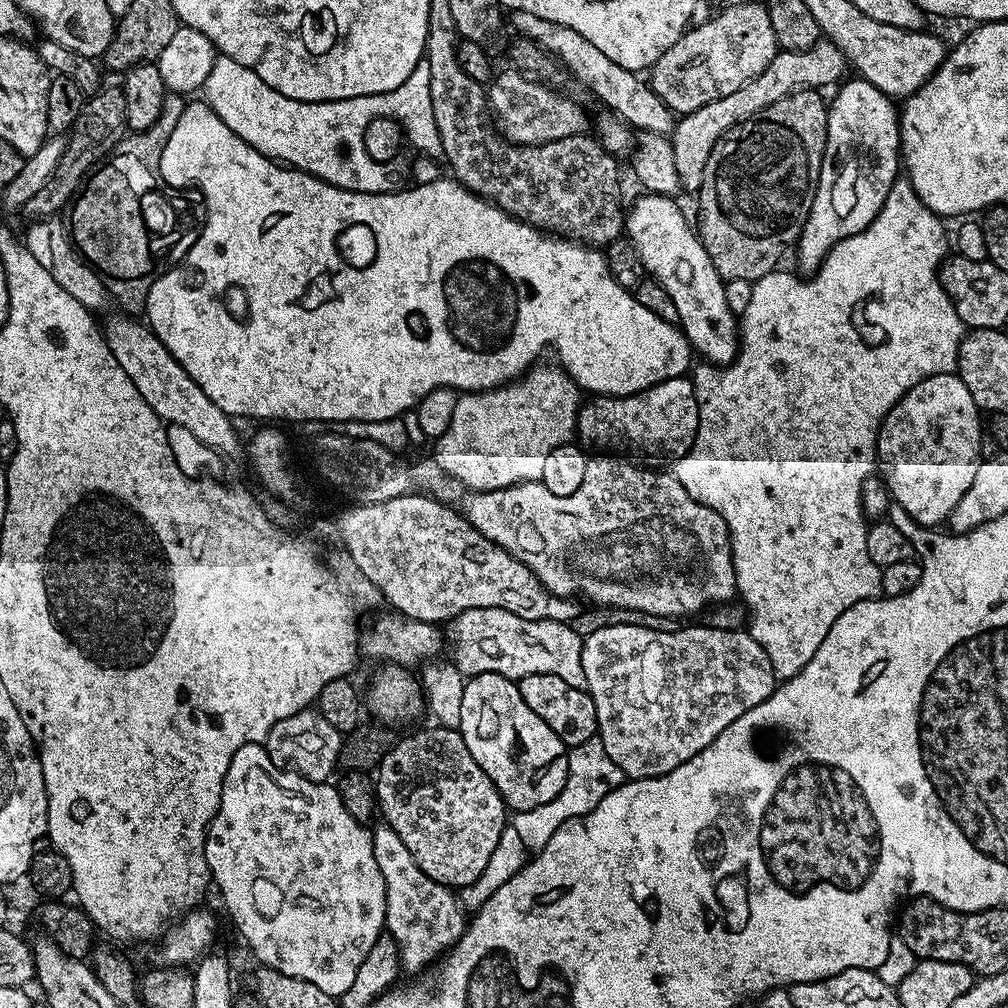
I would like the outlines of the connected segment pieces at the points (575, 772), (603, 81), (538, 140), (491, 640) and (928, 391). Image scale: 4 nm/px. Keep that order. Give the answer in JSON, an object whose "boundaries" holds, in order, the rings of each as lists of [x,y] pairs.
{"boundaries":[[[[594,735],[586,742],[575,745],[567,753],[567,758],[568,777],[562,790],[554,799],[529,812],[511,813],[510,826],[514,830],[518,830],[525,849],[544,848],[546,842],[550,842],[550,838],[554,838],[554,830],[558,830],[558,826],[562,826],[562,822],[584,816],[590,810],[594,810],[594,806],[598,806],[598,802],[602,802],[602,798],[606,798],[606,794],[610,794],[610,790],[623,784],[626,779],[624,771],[614,763],[610,754],[606,754],[606,746],[602,746],[599,735]]],[[[526,10],[512,12],[510,24],[517,28],[519,35],[526,40],[533,40],[539,48],[555,56],[569,73],[580,79],[584,88],[589,88],[609,113],[615,114],[625,124],[640,132],[656,132],[668,134],[674,127],[674,114],[660,101],[651,83],[640,81],[635,72],[618,66],[618,62],[610,62],[602,50],[597,50],[591,42],[586,42],[578,30],[570,30],[570,26],[562,26],[558,22],[546,22],[546,18],[538,18],[538,14],[529,14]]],[[[519,70],[511,71],[497,71],[486,88],[487,107],[494,117],[494,127],[505,140],[515,145],[546,144],[589,131],[590,116],[588,120],[582,105],[575,104],[555,87],[534,80]]],[[[475,608],[474,610],[466,610],[462,614],[458,614],[447,625],[447,628],[446,640],[447,643],[448,640],[452,643],[451,663],[455,665],[457,671],[465,678],[471,678],[478,674],[482,674],[483,672],[493,672],[494,674],[502,674],[508,680],[519,682],[523,676],[529,676],[530,674],[554,674],[558,678],[562,678],[562,682],[570,682],[570,686],[587,689],[586,670],[582,670],[582,646],[584,645],[584,642],[582,637],[574,632],[571,623],[563,620],[531,620],[530,618],[522,618],[518,614],[510,614],[510,610],[506,610],[505,608]]],[[[947,372],[937,376],[927,376],[918,382],[886,414],[876,433],[876,462],[879,475],[888,488],[888,495],[912,520],[925,524],[932,530],[943,525],[949,514],[958,506],[962,494],[970,490],[974,474],[980,465],[980,441],[982,439],[982,413],[977,408],[970,390],[960,380],[959,375]]]]}

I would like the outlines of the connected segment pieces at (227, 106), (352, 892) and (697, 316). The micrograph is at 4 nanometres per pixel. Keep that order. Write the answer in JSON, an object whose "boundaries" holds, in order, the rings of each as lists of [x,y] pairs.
{"boundaries":[[[[217,55],[202,89],[203,99],[212,107],[230,132],[238,134],[254,150],[284,166],[299,168],[357,194],[378,192],[389,187],[385,165],[370,158],[364,135],[366,126],[379,116],[388,116],[397,121],[403,135],[420,154],[442,153],[442,139],[434,122],[430,102],[430,62],[422,59],[414,66],[410,78],[389,92],[370,94],[345,100],[326,102],[302,102],[278,94],[254,70],[234,62],[234,58]]],[[[243,744],[234,754],[230,762],[230,770],[224,775],[224,785],[220,795],[220,805],[216,808],[216,816],[208,826],[208,836],[204,840],[204,853],[208,863],[211,883],[220,891],[240,936],[252,947],[254,955],[265,968],[273,968],[290,978],[302,978],[306,982],[314,982],[318,990],[326,990],[326,994],[337,998],[344,995],[354,986],[354,978],[358,978],[358,966],[370,954],[370,946],[380,941],[386,925],[386,882],[382,878],[382,870],[378,870],[378,861],[374,856],[372,832],[360,824],[346,810],[339,790],[328,782],[307,780],[297,772],[285,770],[276,765],[270,758],[264,744]]],[[[641,194],[626,212],[626,236],[634,242],[645,273],[658,281],[670,294],[678,309],[678,324],[701,361],[717,366],[732,363],[738,347],[738,318],[726,306],[725,281],[720,279],[710,254],[702,246],[699,235],[688,225],[671,196]]]]}

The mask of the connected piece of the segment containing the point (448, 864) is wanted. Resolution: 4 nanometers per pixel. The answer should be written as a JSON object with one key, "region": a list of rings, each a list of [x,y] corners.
{"region":[[[433,727],[424,728],[421,732],[416,732],[413,736],[406,737],[405,740],[404,737],[397,739],[391,750],[382,758],[380,767],[374,776],[376,802],[383,823],[392,828],[394,834],[398,834],[398,838],[402,838],[402,843],[405,844],[406,850],[410,850],[414,862],[418,862],[418,866],[422,866],[424,873],[434,882],[445,884],[445,886],[453,890],[463,890],[480,877],[482,870],[486,870],[486,862],[492,860],[494,846],[499,845],[498,838],[502,838],[502,830],[506,827],[506,805],[503,798],[500,797],[499,790],[494,786],[494,782],[490,782],[490,778],[482,770],[482,766],[478,766],[478,762],[474,762],[474,758],[470,754],[470,750],[466,750],[466,742],[460,737],[459,731],[455,728]]]}

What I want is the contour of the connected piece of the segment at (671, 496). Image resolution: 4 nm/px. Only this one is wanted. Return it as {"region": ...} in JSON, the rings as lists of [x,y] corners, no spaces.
{"region":[[[600,454],[589,459],[582,486],[574,494],[555,496],[542,483],[525,482],[502,490],[469,491],[462,512],[490,542],[521,560],[553,596],[681,618],[703,608],[727,605],[737,595],[732,534],[722,514],[690,498],[686,486],[671,471],[660,471],[664,470]]]}

